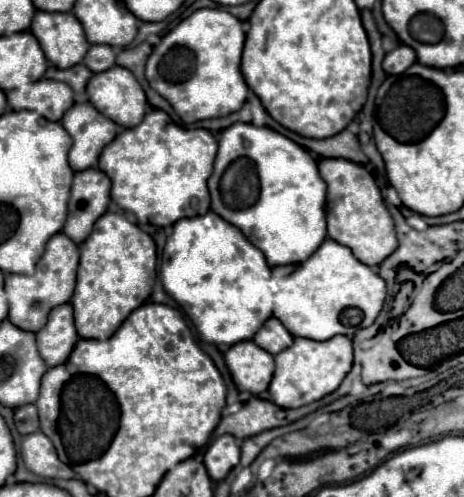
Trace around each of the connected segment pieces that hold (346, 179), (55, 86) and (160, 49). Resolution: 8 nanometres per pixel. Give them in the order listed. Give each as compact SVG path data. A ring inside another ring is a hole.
M322 159L320 175L328 185L328 237L352 249L352 253L364 265L380 265L398 247L394 221L384 205L380 189L374 177L352 161L342 159Z
M40 79L22 89L14 89L6 93L8 107L14 111L36 111L48 121L60 121L62 115L74 105L72 89L62 81Z
M198 9L154 47L146 63L146 79L186 125L230 115L244 105L248 95L248 85L240 71L245 39L243 22L228 11Z

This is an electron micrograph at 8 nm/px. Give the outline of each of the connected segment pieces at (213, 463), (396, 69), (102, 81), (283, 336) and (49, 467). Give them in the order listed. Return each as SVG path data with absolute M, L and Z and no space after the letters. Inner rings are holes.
M222 435L214 439L204 453L204 465L214 481L226 479L228 473L238 463L240 463L240 447L232 435Z
M400 45L394 51L386 53L384 71L388 75L402 75L412 63L416 63L416 53L408 45Z
M114 65L112 69L108 71L102 71L102 73L94 73L92 79L88 81L86 85L86 93L88 93L88 101L110 121L114 121L116 125L120 127L136 127L144 113L146 113L146 95L140 87L140 83L134 79L134 75L124 69L124 67L118 67Z
M270 317L262 329L254 335L252 339L258 347L266 349L270 355L278 355L282 349L290 347L292 345L292 335L286 331L286 327L276 319L276 317Z
M42 431L30 433L30 437L24 437L20 453L22 453L26 469L36 473L38 477L46 477L46 479L74 479L76 477L76 473L58 459L58 453L52 441Z

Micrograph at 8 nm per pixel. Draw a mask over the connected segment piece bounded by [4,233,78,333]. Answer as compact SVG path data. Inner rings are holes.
M56 233L48 241L46 251L36 265L34 275L6 275L4 289L10 303L8 321L24 331L32 333L40 331L48 321L48 313L54 307L70 301L76 285L76 267L78 267L78 247L64 233Z

